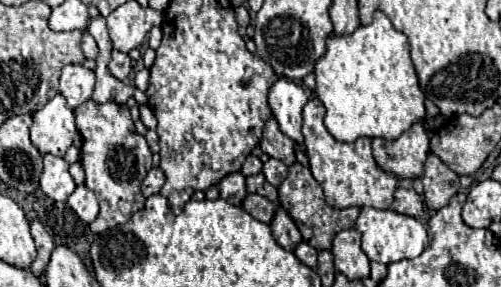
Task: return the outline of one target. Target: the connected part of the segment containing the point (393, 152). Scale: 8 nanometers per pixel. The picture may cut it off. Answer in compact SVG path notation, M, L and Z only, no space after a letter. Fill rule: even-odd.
M421 122L413 124L409 130L405 130L397 140L383 140L383 138L373 138L373 158L377 166L383 172L395 174L399 180L413 180L423 174L423 164L429 154L429 136L423 128Z

